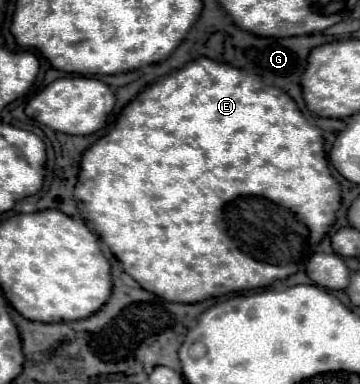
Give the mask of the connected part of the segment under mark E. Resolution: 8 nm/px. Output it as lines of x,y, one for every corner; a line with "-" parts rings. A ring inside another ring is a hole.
199,57
187,63
183,69
177,69
149,85
123,108
119,123
83,153
73,195
87,227
111,247
112,254
123,263
125,273
131,275
143,289
173,303
197,303
225,293
261,289
273,281
297,273
299,267
313,255
315,247
333,225
337,209
341,207
341,187
329,171
321,129
307,123
295,101
285,91
263,85
261,79
253,73
245,73
243,69
211,61
207,57

